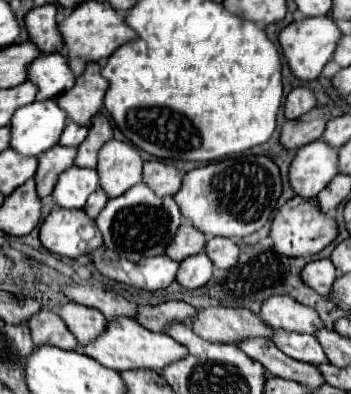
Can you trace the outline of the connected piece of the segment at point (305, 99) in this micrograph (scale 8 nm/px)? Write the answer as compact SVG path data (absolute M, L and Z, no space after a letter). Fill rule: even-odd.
M296 87L288 93L286 103L284 103L284 115L286 119L296 119L304 113L308 113L310 109L316 107L316 99L314 93L308 87Z

